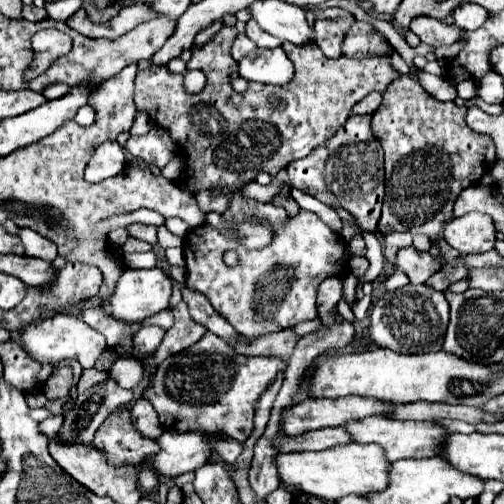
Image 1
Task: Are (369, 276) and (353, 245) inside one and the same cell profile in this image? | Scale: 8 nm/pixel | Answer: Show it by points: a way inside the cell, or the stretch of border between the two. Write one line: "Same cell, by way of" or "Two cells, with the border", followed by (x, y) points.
Two cells, with the border (361, 231), (363, 237), (365, 237), (367, 247), (366, 257), (364, 258)

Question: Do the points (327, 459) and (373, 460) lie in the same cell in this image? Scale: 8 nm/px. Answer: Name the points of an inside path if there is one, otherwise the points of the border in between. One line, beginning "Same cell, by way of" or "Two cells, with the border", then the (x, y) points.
Same cell, by way of (350, 462)

